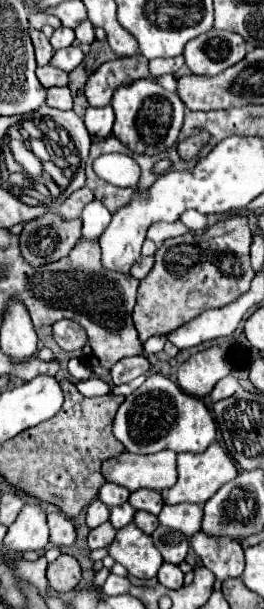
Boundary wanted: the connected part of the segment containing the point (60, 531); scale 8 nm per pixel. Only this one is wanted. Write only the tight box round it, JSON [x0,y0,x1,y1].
[48,512,76,548]

